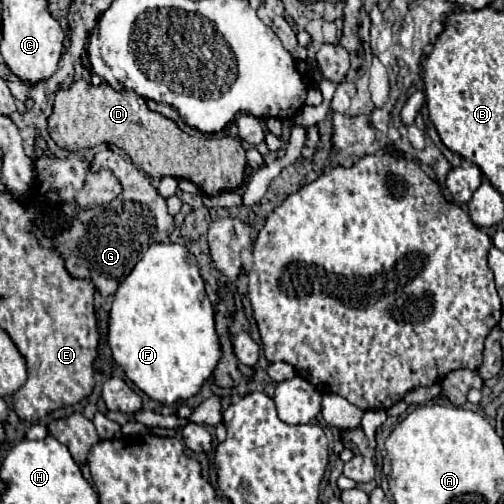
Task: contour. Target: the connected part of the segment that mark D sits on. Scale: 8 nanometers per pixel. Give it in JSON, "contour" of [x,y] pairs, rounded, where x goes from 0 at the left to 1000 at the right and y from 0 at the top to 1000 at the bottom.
{"contour":[[[153,159],[109,190],[105,226],[97,234],[97,266],[117,294],[153,302],[192,286],[224,286],[240,294],[268,329],[304,353],[347,349],[379,357],[399,381],[427,389],[442,377],[470,377],[486,349],[486,294],[474,274],[391,274],[367,266],[343,238],[300,222],[268,183],[232,183],[216,167],[181,171]]]}

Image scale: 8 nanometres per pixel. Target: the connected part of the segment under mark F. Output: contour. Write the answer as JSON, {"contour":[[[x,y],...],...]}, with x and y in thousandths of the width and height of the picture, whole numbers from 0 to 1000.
{"contour":[[[339,480],[300,484],[260,544],[240,560],[216,619],[216,687],[252,750],[319,802],[371,794],[399,774],[438,710],[438,683],[427,655],[423,603],[407,579],[391,516],[367,488]]]}

